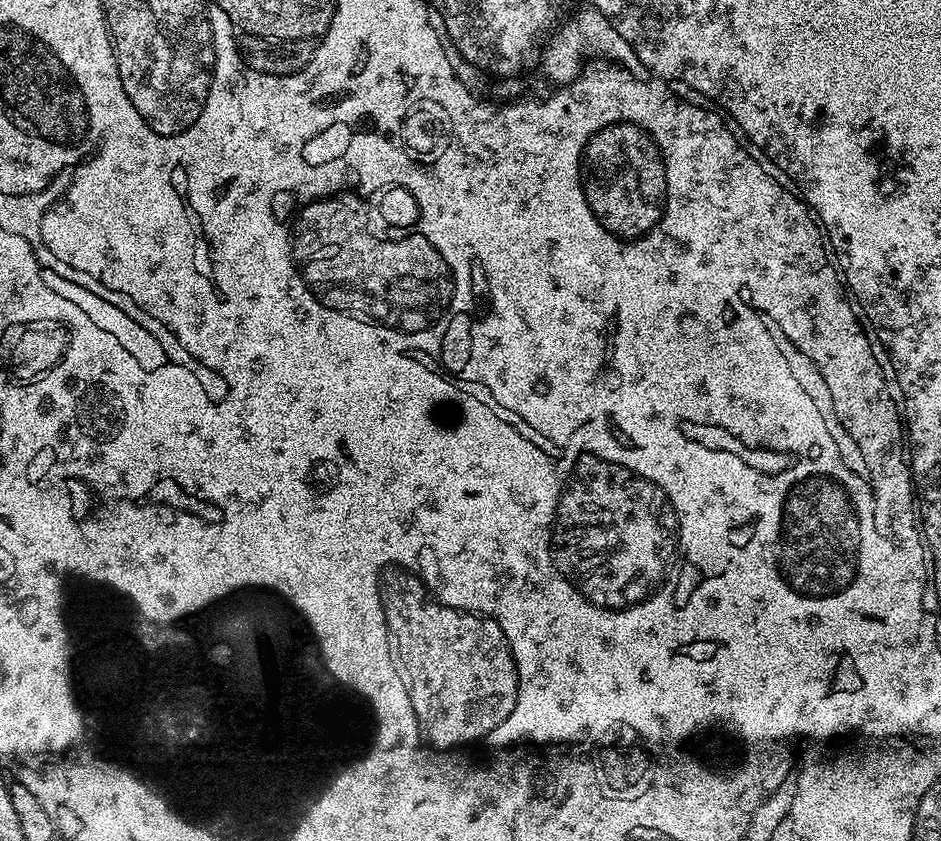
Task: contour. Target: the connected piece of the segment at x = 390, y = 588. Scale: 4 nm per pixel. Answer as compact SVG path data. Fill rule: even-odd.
M392 566L383 573L382 576L382 611L384 614L384 624L388 629L391 643L394 645L395 655L398 657L399 667L402 669L404 685L408 687L410 694L410 706L416 715L416 724L420 727L421 737L433 749L436 750L456 750L459 744L472 744L483 741L485 736L490 734L503 720L514 710L516 705L516 695L520 679L516 673L516 663L512 657L512 651L508 649L508 640L502 634L498 622L491 616L477 614L475 612L460 612L457 608L451 608L441 604L439 599L433 598L428 589L424 587L424 581L414 572L409 572L399 566Z

